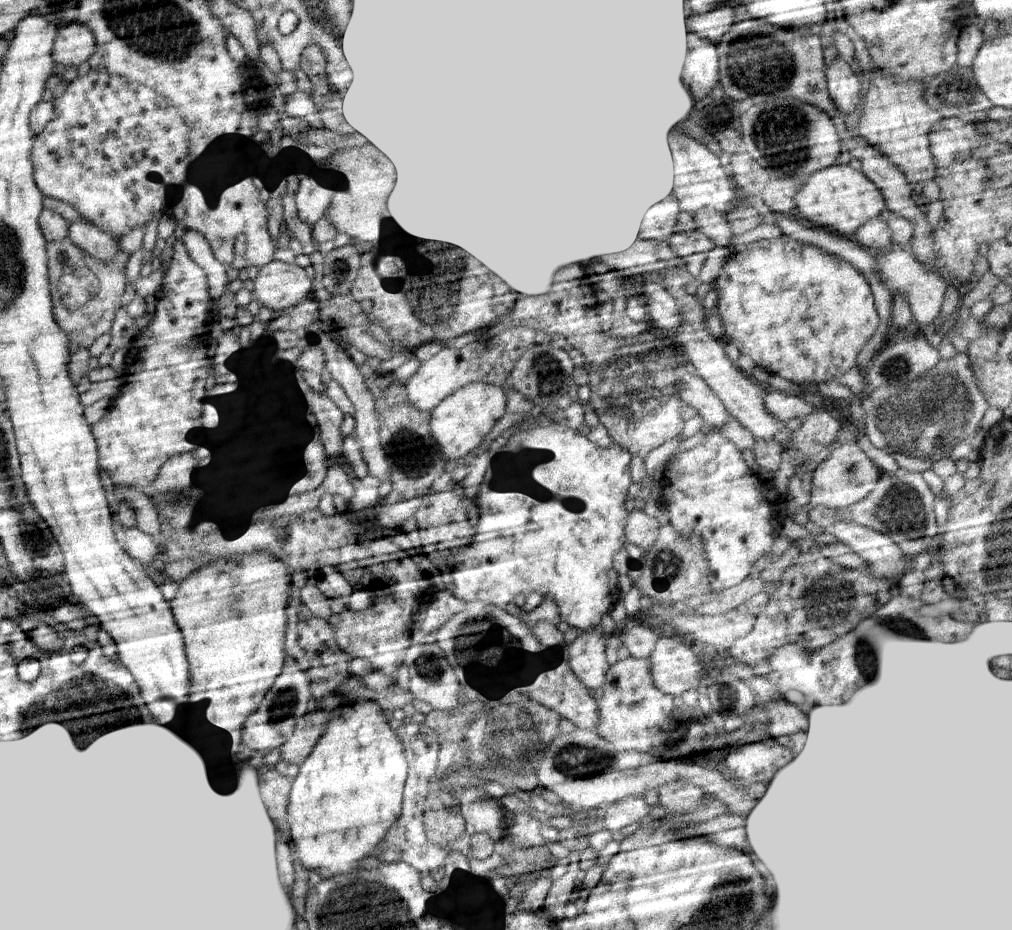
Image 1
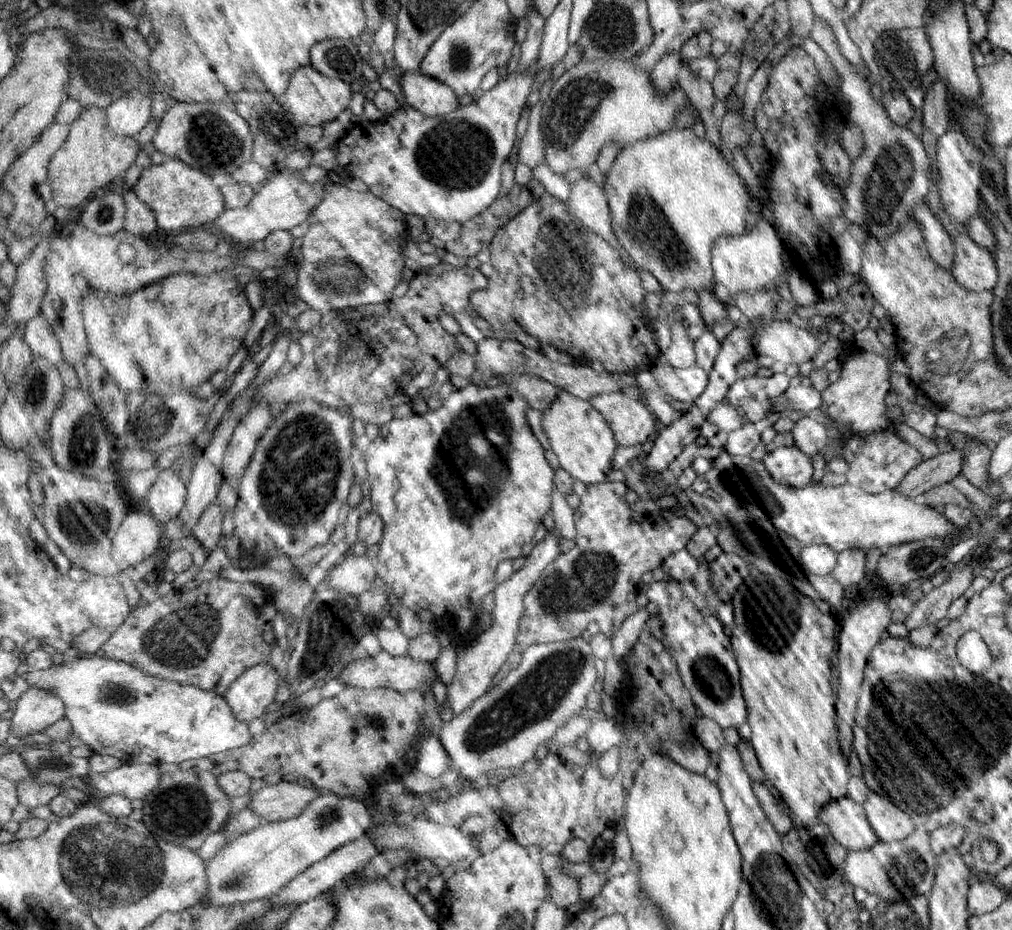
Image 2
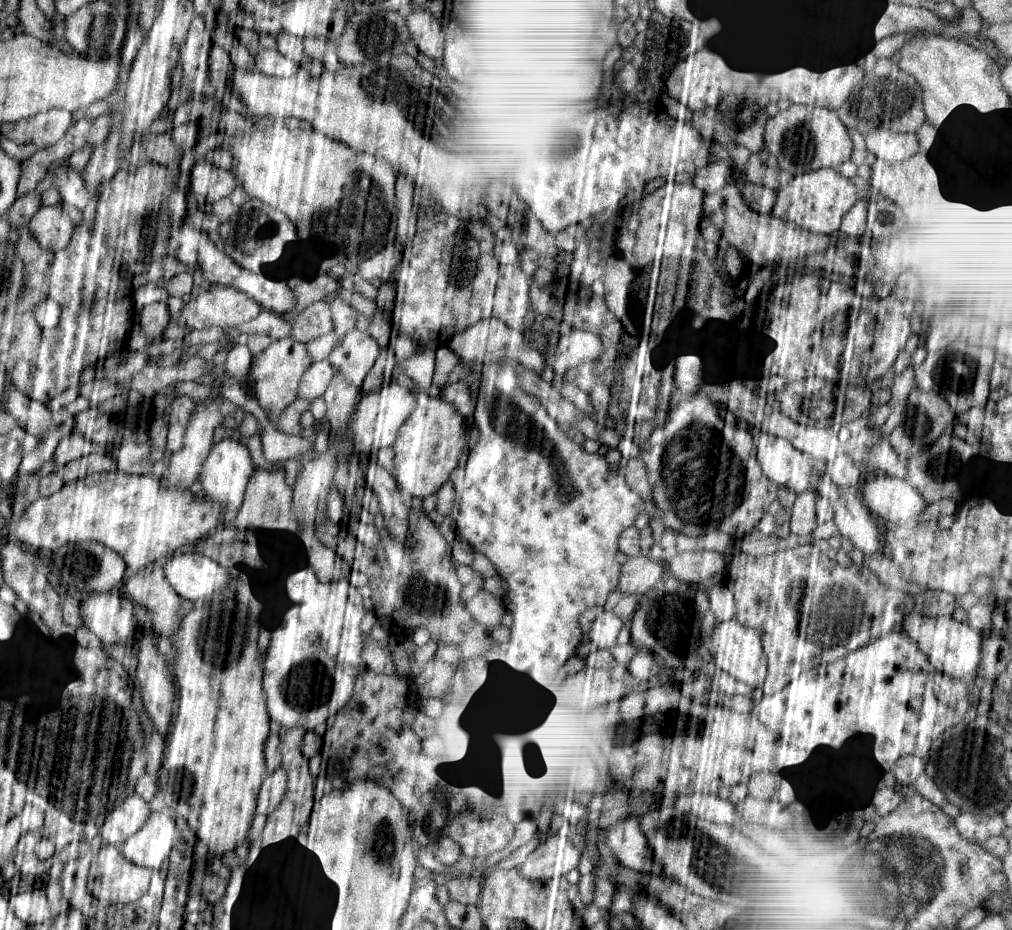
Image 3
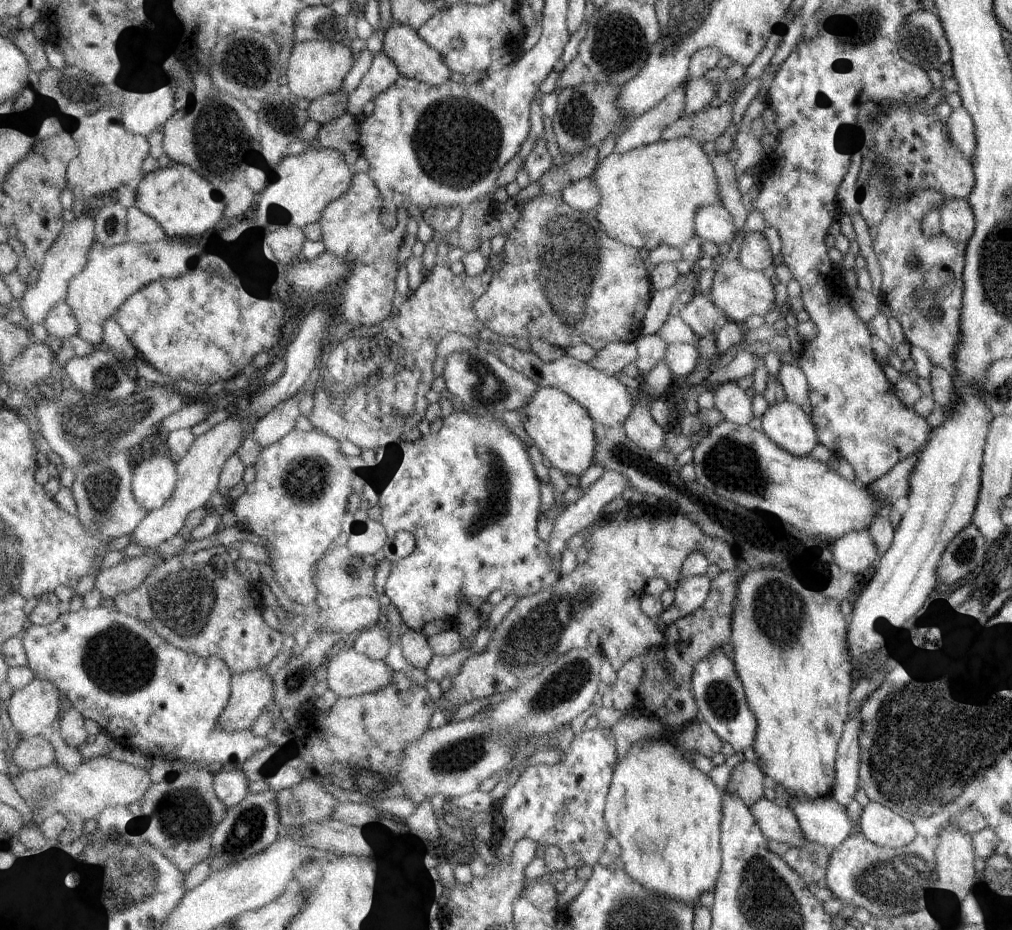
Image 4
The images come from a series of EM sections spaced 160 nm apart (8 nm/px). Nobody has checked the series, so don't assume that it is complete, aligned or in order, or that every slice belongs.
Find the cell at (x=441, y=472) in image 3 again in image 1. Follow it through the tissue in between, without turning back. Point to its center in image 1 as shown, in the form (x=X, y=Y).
(x=461, y=423)

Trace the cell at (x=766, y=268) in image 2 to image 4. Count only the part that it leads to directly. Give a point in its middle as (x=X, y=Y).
(x=711, y=223)

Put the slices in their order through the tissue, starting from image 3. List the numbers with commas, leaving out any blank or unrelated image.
3, 2, 4, 1

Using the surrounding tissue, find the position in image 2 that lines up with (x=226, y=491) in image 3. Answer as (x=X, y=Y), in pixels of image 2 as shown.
(x=780, y=500)

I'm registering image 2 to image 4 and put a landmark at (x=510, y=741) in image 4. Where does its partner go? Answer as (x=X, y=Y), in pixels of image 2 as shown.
(x=519, y=730)

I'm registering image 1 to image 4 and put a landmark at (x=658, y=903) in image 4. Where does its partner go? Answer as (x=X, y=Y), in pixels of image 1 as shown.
(x=353, y=903)

